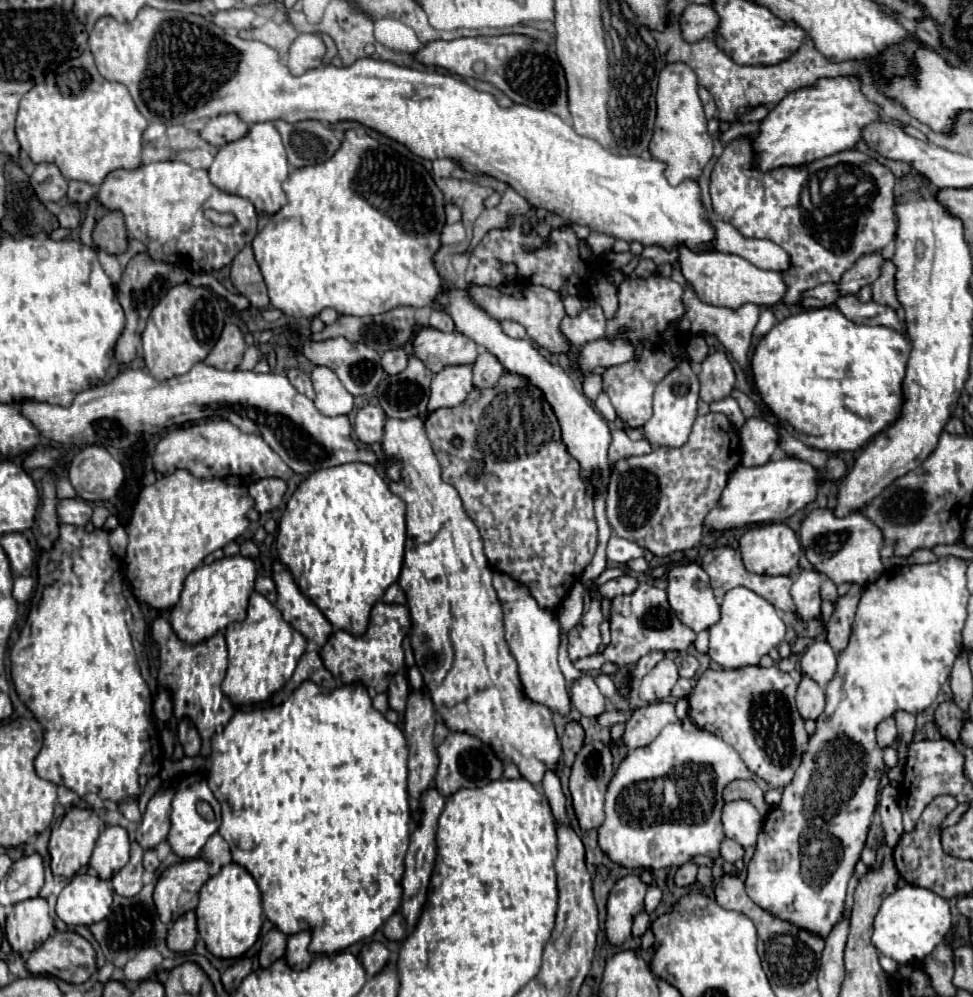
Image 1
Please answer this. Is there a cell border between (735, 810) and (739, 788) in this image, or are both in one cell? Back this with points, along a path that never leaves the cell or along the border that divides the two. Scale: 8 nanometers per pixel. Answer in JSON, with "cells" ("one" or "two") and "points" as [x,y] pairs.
{"cells":"two","points":[[725,802],[730,802],[738,799],[747,799],[758,808],[758,811],[761,813],[761,816],[764,817]]}

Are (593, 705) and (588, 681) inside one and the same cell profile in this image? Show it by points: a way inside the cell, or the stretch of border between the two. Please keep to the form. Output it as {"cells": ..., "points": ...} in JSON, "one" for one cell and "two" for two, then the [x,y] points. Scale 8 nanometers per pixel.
{"cells":"one","points":[[593,693]]}

